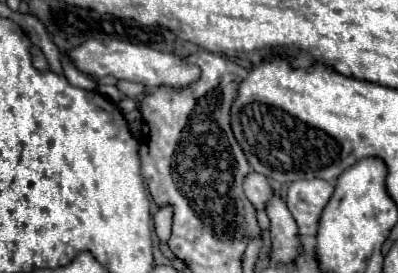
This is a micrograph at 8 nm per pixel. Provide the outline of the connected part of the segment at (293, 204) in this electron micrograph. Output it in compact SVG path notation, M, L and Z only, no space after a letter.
M323 179L295 181L287 191L287 207L299 225L301 235L315 235L323 207L333 195L333 185Z

